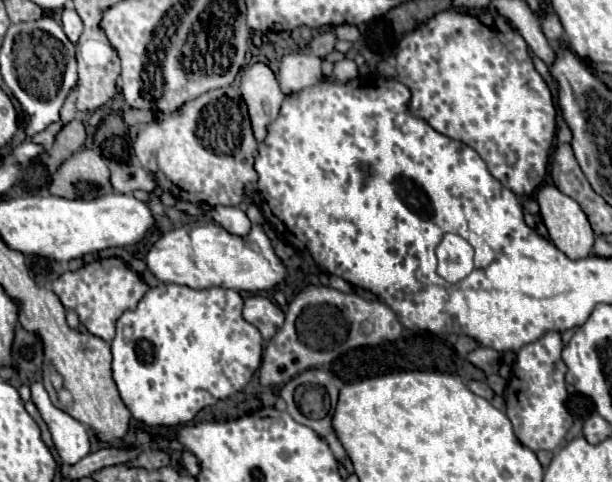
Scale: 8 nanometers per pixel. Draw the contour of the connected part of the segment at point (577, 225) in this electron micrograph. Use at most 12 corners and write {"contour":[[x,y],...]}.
{"contour":[[554,185],[536,197],[552,243],[568,257],[592,253],[582,207]]}

